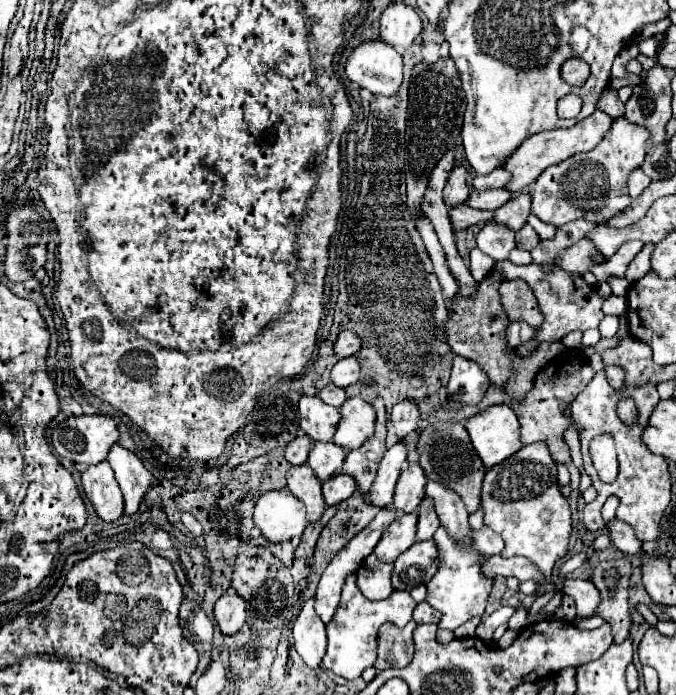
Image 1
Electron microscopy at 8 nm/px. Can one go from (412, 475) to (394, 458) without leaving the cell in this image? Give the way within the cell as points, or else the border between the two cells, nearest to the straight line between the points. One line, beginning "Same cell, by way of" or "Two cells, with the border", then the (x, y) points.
Two cells, with the border (392, 506), (397, 480), (399, 479), (399, 476), (401, 475), (401, 472), (404, 470), (404, 467), (407, 463)

